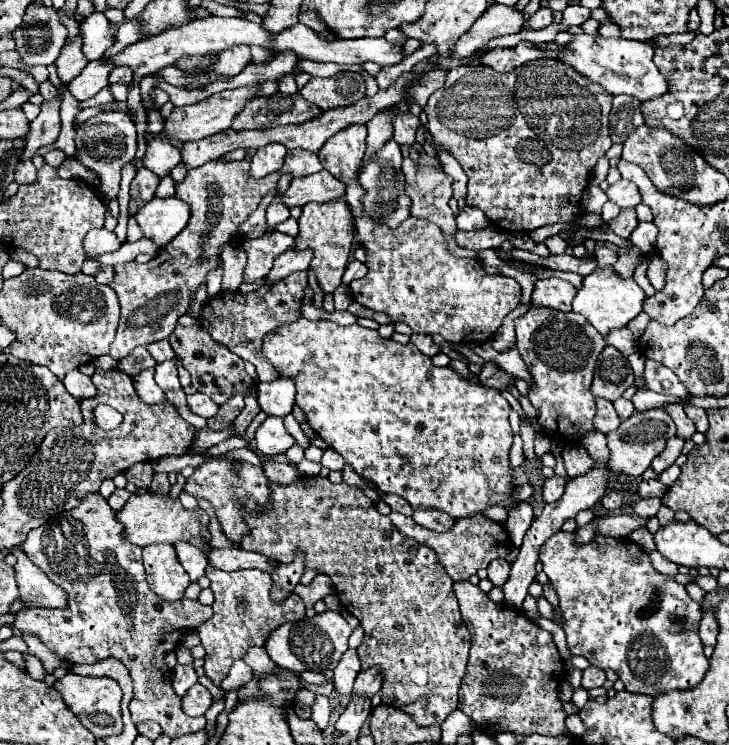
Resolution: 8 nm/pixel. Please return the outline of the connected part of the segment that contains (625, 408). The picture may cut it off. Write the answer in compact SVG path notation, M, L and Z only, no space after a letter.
M619 397L613 405L615 405L615 409L617 409L617 413L619 413L619 419L621 419L621 421L629 419L629 417L635 413L633 403L631 403L631 401L627 401L627 399L623 399L623 397Z

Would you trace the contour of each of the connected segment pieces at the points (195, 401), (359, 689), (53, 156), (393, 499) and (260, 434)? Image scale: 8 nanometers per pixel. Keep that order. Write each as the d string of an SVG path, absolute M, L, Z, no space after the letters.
M193 393L193 395L187 395L187 403L191 407L193 413L209 419L209 417L215 417L217 411L219 411L219 405L211 401L211 397L203 395L203 393Z
M377 667L365 669L365 671L361 671L361 673L357 675L353 693L367 693L367 697L373 697L375 693L379 693L381 685L383 685L383 677L381 677L379 669L377 669Z
M59 149L45 151L41 157L45 159L45 163L47 163L47 165L51 165L51 167L55 167L55 169L59 169L59 167L63 165L63 161L65 161L65 153L63 153L63 151L59 151Z
M383 495L383 501L393 509L393 511L399 511L399 513L403 513L403 515L413 515L413 509L411 509L411 505L405 501L405 499L401 499L401 497L397 497L397 495Z
M267 417L263 425L257 429L255 441L259 451L263 451L269 457L281 455L295 445L295 439L289 435L289 431L283 425L283 417Z

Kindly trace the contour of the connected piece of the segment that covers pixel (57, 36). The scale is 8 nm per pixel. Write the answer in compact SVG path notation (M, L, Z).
M31 3L23 15L23 25L13 31L17 53L27 65L51 63L67 39L67 29L53 7Z

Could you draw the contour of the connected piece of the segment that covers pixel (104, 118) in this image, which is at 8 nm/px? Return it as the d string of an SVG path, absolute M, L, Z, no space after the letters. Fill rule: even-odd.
M107 111L103 115L93 117L91 121L83 123L77 129L75 143L77 143L77 159L101 177L103 193L109 199L115 199L119 193L119 185L121 185L121 169L137 153L137 133L129 115L121 111Z

